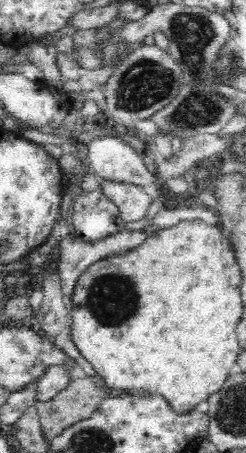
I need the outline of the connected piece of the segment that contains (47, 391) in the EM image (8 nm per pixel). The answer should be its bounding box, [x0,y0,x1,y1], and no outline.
[37,358,96,401]

